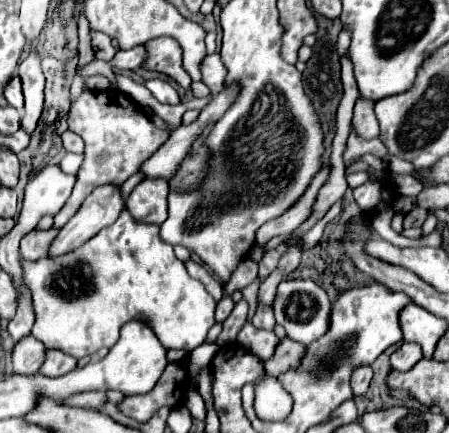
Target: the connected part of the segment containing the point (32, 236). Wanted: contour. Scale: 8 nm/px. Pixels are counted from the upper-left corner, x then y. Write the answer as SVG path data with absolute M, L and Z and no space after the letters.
M34 229L32 233L28 233L22 241L20 241L20 257L24 261L34 261L34 259L42 259L48 253L48 245L50 241L56 237L56 229L48 229L48 231L38 231Z

